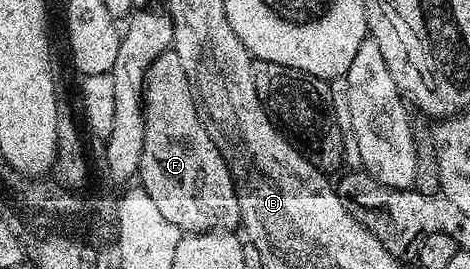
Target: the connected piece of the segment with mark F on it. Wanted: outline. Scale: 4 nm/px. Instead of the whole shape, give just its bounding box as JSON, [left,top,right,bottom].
[139,50,241,232]

